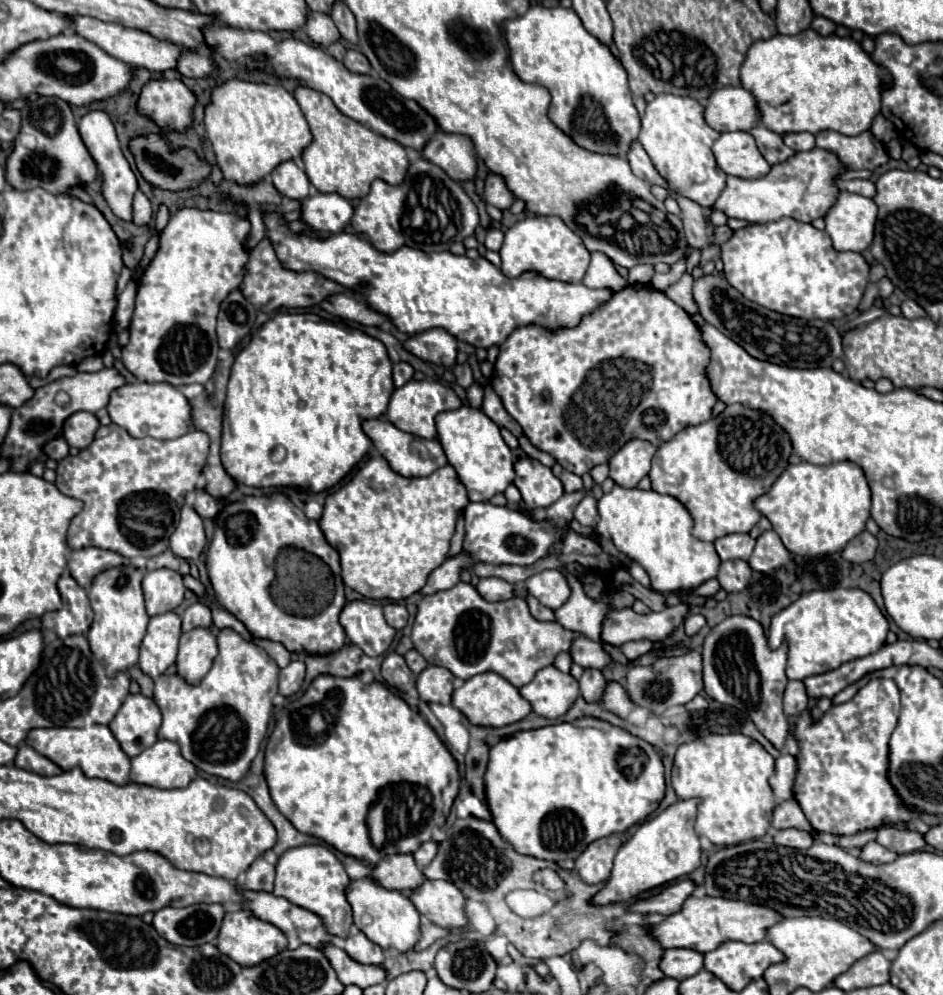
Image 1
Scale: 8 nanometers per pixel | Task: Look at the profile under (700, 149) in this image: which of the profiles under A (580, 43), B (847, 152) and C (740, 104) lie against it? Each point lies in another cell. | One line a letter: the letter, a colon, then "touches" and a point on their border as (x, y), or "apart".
A: touches (639, 127)
B: apart
C: touches (707, 122)

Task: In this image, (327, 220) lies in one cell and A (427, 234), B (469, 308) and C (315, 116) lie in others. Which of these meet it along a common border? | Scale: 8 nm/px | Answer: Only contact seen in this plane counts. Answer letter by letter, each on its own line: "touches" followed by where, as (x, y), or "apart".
A: touches (350, 218)
B: touches (337, 233)
C: touches (334, 192)

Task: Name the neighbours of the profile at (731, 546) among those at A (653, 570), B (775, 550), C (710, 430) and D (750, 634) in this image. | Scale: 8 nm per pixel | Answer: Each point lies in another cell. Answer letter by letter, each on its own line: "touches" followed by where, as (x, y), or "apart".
A: touches (715, 551)
B: touches (752, 550)
C: touches (730, 534)
D: apart

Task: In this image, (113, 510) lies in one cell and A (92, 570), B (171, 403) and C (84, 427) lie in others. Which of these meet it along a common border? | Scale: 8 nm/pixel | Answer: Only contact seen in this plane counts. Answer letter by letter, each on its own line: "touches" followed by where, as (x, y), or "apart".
A: touches (103, 548)
B: touches (149, 435)
C: touches (91, 439)

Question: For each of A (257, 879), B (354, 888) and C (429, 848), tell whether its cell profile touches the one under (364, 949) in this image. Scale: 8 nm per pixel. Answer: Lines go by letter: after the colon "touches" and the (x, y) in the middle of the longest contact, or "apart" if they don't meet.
A: apart
B: touches (369, 939)
C: apart

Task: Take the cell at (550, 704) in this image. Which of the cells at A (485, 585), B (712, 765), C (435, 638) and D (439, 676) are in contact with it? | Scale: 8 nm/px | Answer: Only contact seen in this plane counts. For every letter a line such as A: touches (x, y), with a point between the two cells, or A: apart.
A: apart
B: apart
C: touches (535, 674)
D: apart

